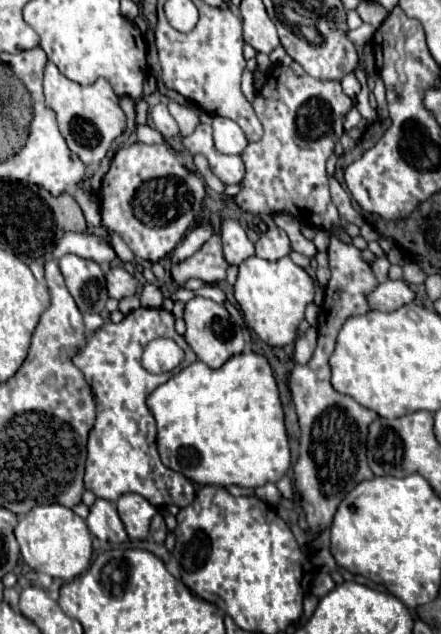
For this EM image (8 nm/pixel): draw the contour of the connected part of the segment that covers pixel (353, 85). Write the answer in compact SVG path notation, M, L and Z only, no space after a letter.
M350 73L350 75L346 75L346 77L342 79L342 89L344 89L344 93L346 93L350 99L356 99L356 95L360 93L360 81L356 79L354 73Z

